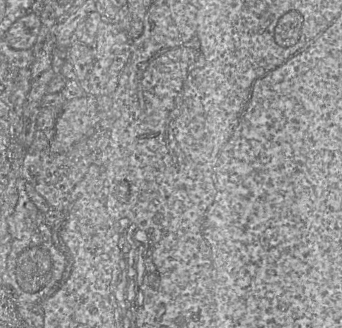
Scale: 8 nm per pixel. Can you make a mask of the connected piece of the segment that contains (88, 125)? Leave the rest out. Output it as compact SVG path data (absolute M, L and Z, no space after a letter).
M83 95L65 102L56 120L55 134L50 143L52 152L66 152L93 129L97 121L97 97Z

